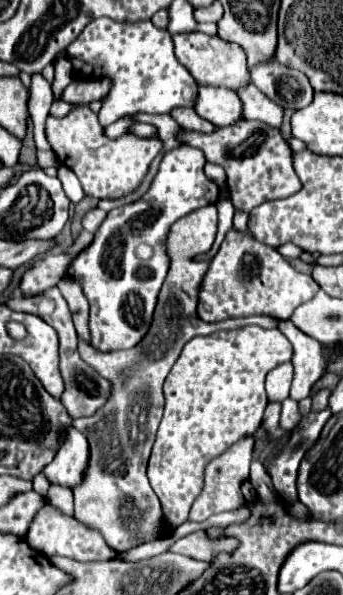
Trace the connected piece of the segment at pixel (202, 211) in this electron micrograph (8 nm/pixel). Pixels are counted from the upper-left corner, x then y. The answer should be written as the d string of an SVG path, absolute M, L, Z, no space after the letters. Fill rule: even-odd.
M215 206L199 208L199 210L195 210L195 214L187 214L185 218L181 218L173 224L171 234L169 234L169 242L167 242L167 250L171 256L169 276L163 282L163 288L159 292L159 302L157 302L149 332L143 336L143 340L135 348L103 354L103 352L97 352L91 344L85 344L83 340L79 340L79 354L83 356L83 360L91 362L91 366L103 378L111 380L111 396L93 416L73 420L73 426L79 432L83 432L89 440L89 466L83 474L83 482L79 486L75 486L75 490L61 486L61 484L51 484L51 488L47 492L47 502L65 514L73 514L73 492L75 492L75 518L79 522L87 524L89 528L99 528L99 532L103 532L103 538L107 540L107 544L113 550L129 550L141 542L149 542L149 540L160 539L164 536L165 521L163 523L159 498L147 480L147 462L149 462L151 448L153 448L155 434L157 434L157 426L159 426L161 414L163 414L163 382L165 382L171 366L179 358L183 346L195 336L207 336L207 334L213 334L219 330L235 330L235 328L241 328L247 324L257 324L261 328L277 328L277 320L273 320L269 316L229 318L223 322L199 320L199 316L197 316L197 286L207 272L209 260L205 258L205 254L211 250L211 246L215 242L215 234L217 234L217 208Z

